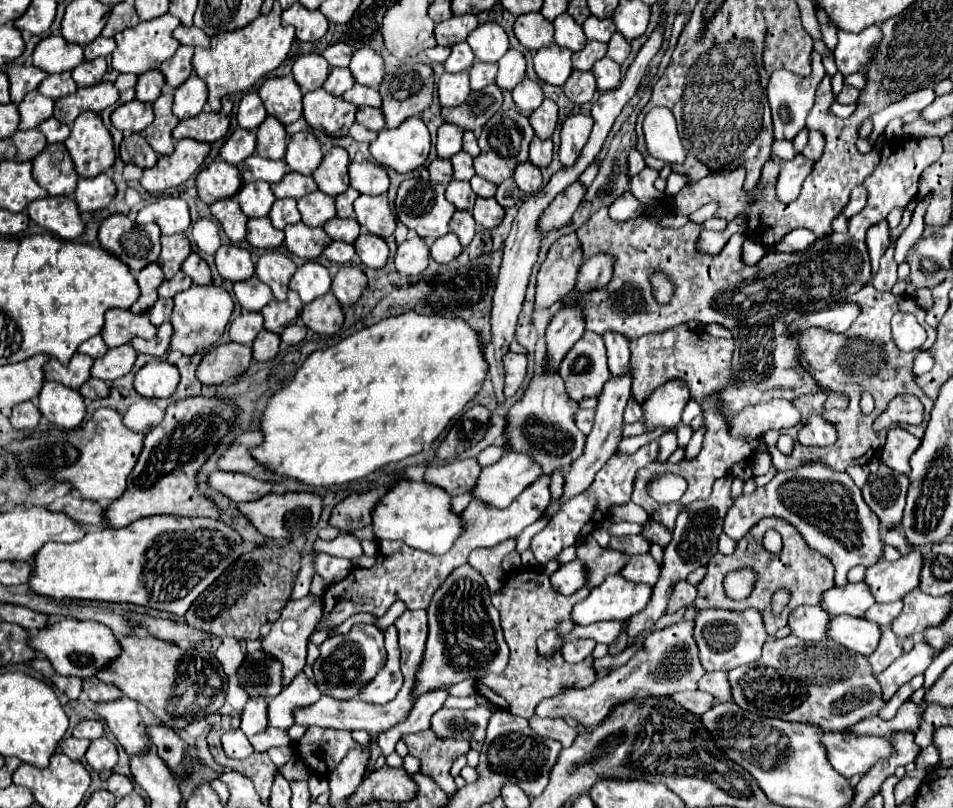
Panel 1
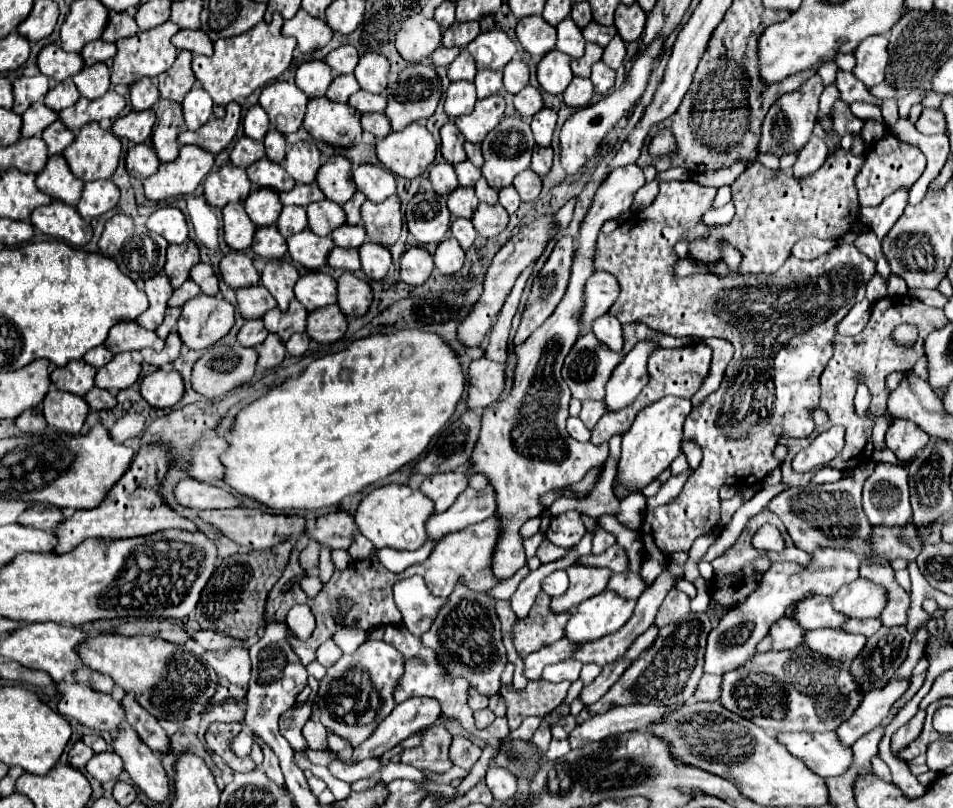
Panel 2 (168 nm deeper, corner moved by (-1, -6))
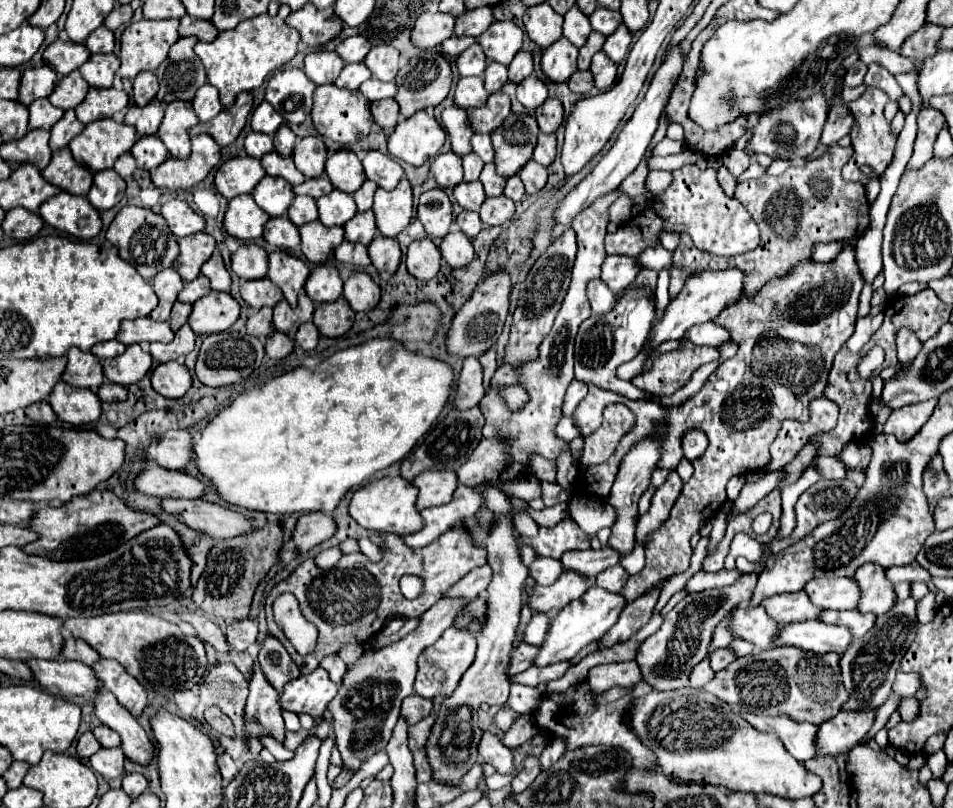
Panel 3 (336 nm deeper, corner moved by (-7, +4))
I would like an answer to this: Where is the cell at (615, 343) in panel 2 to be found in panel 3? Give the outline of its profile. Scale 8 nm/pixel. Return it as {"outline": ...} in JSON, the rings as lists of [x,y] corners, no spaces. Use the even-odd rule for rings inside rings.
{"outline":[[[592,281],[592,285],[588,285],[588,301],[592,305],[592,311],[596,315],[604,315],[604,313],[610,313],[616,305],[616,299],[614,299],[614,293],[600,281]]]}

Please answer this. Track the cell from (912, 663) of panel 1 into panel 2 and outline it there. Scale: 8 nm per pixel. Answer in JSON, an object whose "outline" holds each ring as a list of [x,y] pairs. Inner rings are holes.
{"outline":[[[892,679],[884,689],[866,693],[866,699],[862,699],[862,703],[858,705],[858,711],[854,711],[854,715],[836,729],[838,739],[850,747],[864,733],[876,729],[886,719],[892,703],[900,699],[908,685],[910,683],[906,679]]]}

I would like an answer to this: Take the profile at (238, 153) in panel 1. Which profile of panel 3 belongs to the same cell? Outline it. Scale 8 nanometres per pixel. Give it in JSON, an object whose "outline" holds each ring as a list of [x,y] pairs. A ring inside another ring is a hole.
{"outline":[[[250,131],[246,135],[246,141],[244,141],[244,149],[250,157],[254,159],[262,159],[264,153],[270,153],[274,149],[272,145],[272,137],[270,135],[264,135],[264,133],[256,133],[256,131]]]}

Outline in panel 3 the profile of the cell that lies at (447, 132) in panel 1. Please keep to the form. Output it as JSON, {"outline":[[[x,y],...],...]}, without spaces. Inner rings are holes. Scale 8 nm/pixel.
{"outline":[[[452,105],[452,107],[446,107],[442,111],[442,123],[448,131],[448,137],[450,137],[450,143],[452,143],[452,151],[460,157],[468,155],[472,151],[472,145],[470,145],[470,139],[474,135],[470,123],[468,123],[468,117],[466,117],[466,111]]]}

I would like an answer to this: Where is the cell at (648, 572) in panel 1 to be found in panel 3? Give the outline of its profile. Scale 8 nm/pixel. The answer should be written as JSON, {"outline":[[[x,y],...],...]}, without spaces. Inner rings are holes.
{"outline":[[[614,565],[612,569],[606,569],[602,571],[598,577],[596,577],[596,585],[612,591],[612,593],[620,593],[626,585],[626,581],[630,579],[628,571],[622,567],[622,565]]]}

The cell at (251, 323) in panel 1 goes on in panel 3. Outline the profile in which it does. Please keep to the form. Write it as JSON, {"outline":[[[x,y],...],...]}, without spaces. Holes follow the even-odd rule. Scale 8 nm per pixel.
{"outline":[[[262,307],[258,311],[252,311],[250,317],[248,317],[248,321],[246,321],[246,331],[252,337],[266,339],[274,331],[274,325],[272,325],[272,309],[270,307]]]}

